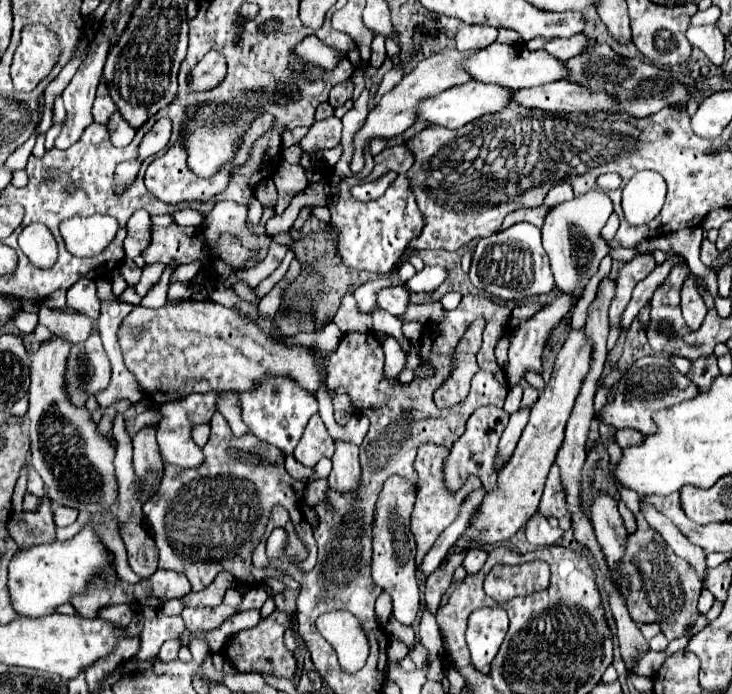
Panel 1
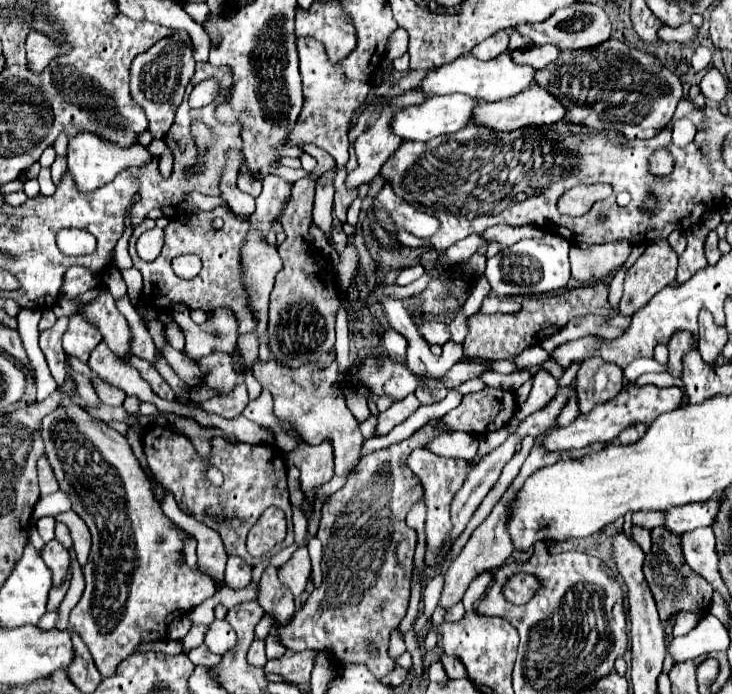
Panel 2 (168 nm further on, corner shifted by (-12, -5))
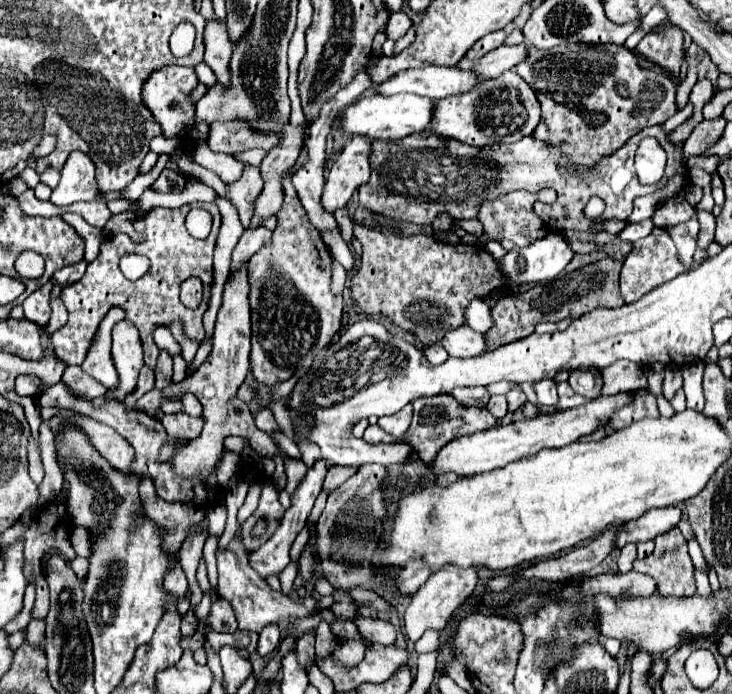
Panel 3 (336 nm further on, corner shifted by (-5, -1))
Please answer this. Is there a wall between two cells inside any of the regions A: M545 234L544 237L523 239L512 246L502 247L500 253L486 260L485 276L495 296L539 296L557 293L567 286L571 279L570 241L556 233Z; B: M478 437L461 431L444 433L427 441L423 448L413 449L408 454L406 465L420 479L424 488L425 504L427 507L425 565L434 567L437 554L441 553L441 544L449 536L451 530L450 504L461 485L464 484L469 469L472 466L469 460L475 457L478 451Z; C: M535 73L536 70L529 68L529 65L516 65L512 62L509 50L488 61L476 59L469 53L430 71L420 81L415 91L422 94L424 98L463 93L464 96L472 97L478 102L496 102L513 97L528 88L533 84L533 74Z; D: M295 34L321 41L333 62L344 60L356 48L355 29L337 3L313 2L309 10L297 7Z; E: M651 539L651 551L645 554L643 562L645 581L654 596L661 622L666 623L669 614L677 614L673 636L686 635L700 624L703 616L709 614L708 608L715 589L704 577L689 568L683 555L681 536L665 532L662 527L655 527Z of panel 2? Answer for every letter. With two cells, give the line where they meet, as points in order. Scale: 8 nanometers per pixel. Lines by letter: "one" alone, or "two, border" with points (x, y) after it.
A: one
B: two, border (422, 448), (426, 448), (442, 457), (463, 458), (468, 461)
C: one
D: one
E: two, border (676, 613), (693, 611), (702, 616)

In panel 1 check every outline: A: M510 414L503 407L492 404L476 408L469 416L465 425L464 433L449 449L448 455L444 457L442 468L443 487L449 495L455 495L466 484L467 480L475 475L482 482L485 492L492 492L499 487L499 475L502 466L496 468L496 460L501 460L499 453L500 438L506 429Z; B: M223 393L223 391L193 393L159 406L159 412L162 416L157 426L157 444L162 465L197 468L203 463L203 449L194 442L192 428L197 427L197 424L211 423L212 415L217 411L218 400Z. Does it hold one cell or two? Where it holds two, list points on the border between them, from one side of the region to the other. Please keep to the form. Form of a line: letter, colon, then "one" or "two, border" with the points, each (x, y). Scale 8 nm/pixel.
A: one
B: one

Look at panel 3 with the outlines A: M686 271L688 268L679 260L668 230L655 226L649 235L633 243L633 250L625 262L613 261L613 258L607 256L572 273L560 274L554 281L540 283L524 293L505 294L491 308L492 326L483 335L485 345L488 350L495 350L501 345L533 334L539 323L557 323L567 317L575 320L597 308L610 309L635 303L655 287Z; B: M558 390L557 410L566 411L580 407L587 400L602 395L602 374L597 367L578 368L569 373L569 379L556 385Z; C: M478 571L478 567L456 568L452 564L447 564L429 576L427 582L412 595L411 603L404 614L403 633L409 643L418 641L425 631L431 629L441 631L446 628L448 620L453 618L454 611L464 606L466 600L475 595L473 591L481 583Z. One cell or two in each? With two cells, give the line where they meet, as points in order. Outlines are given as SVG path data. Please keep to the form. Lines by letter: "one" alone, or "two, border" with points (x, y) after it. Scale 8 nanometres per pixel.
A: two, border (622, 262), (618, 285), (620, 297), (624, 303)
B: two, border (567, 380), (569, 386), (575, 392), (587, 399)
C: one

